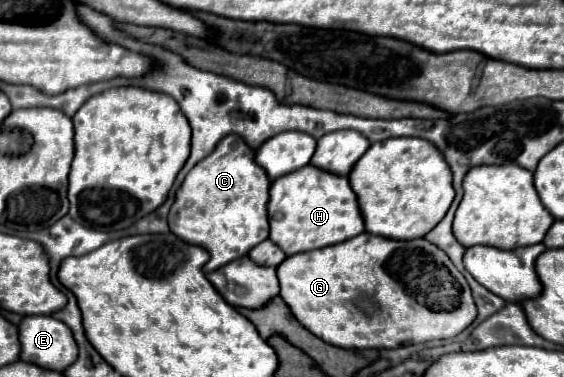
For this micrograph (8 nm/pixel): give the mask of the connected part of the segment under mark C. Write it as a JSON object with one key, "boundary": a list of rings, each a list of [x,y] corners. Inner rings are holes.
{"boundary":[[[226,135],[210,153],[198,161],[198,165],[186,175],[184,183],[176,191],[176,201],[168,213],[168,227],[176,237],[182,237],[186,243],[194,243],[204,247],[210,253],[210,261],[204,265],[204,271],[210,273],[242,255],[246,255],[254,245],[268,239],[268,217],[266,217],[266,203],[268,203],[268,187],[270,179],[262,167],[254,161],[254,151],[242,141],[238,135]]]}

